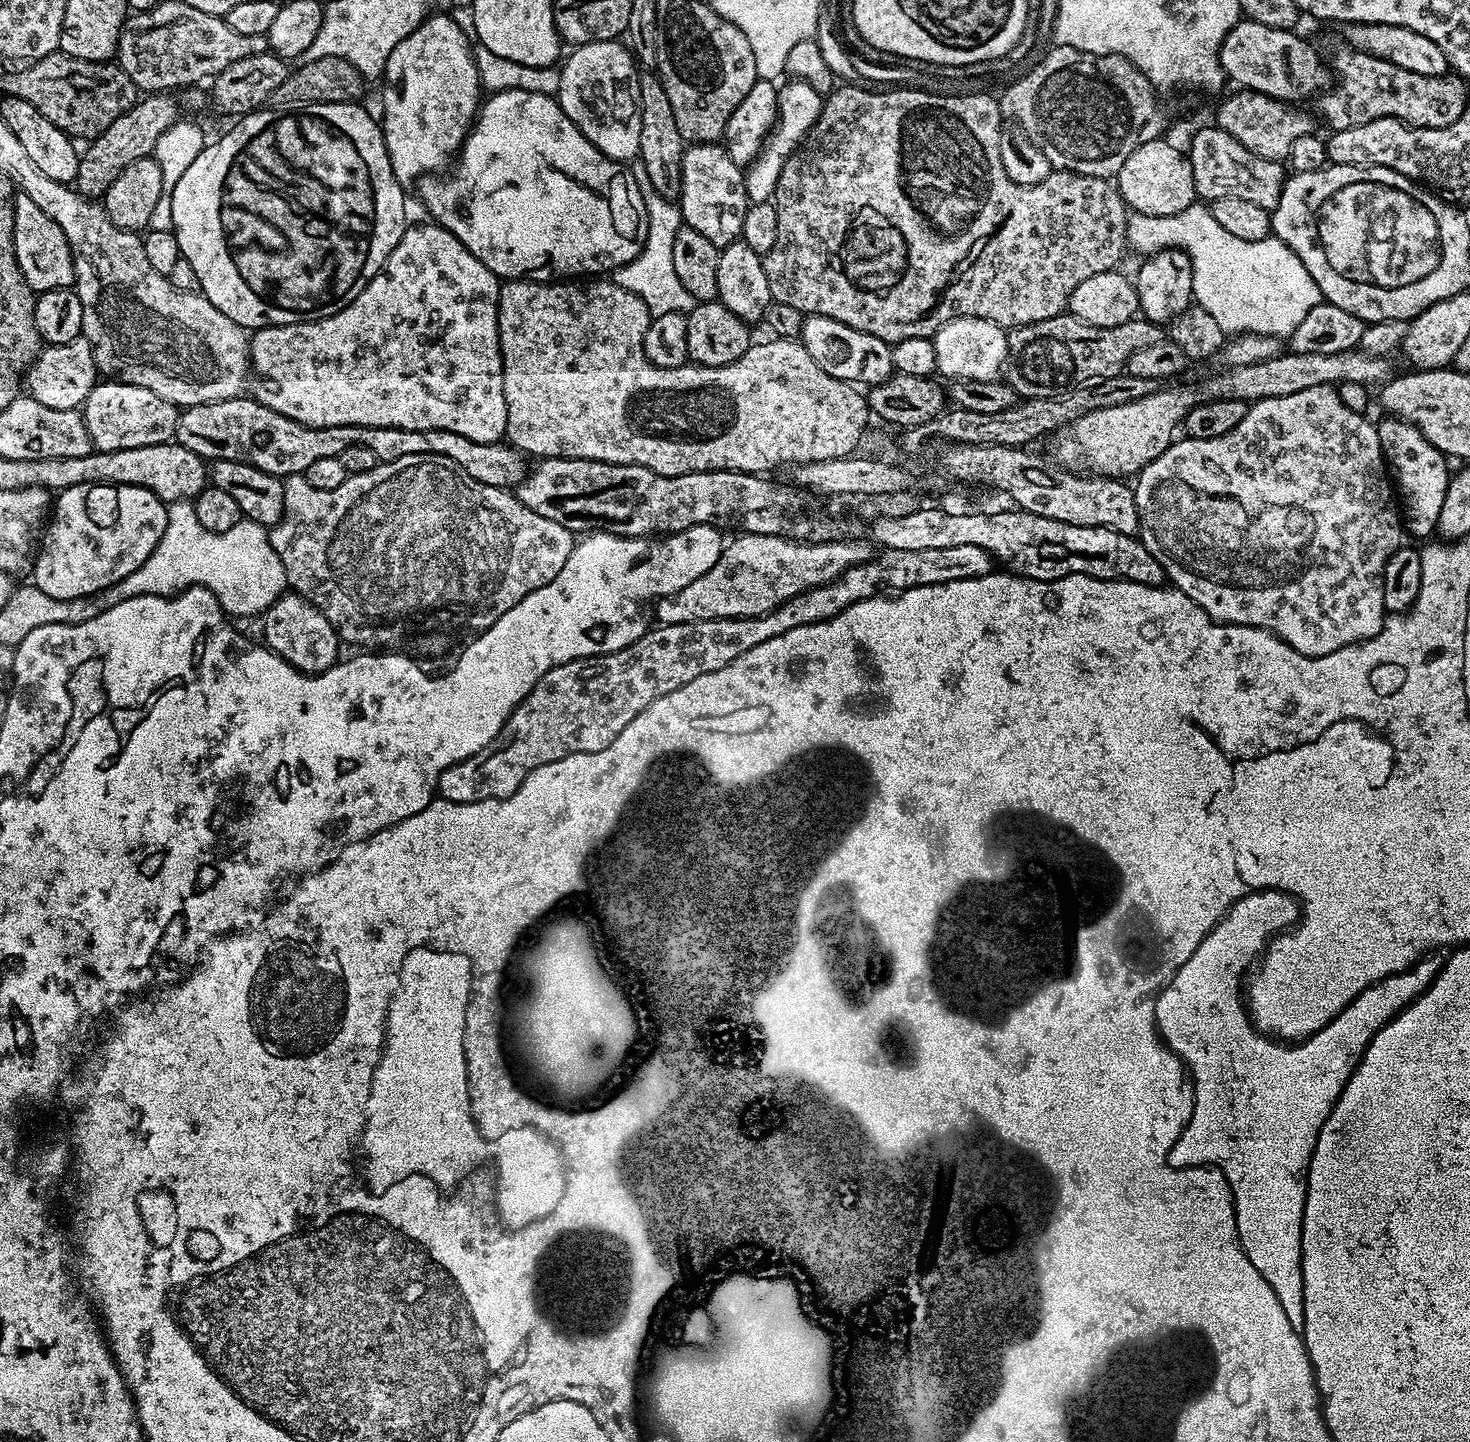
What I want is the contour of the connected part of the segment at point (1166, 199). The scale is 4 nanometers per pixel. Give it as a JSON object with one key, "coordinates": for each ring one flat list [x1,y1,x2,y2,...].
{"coordinates":[[1160,137,1138,146,1116,175,1116,185,1125,204,1135,213,1150,217,1168,217,1181,213,1197,201,1193,185,1193,167,1187,153]]}

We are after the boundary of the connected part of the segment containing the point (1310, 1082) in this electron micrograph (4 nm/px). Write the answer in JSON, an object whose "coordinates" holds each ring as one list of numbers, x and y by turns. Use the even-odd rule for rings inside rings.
{"coordinates":[[1261,889,1259,892,1250,892,1239,899,1238,902,1232,904,1228,908,1227,914,1212,928,1210,934,1199,943,1198,950,1188,954,1188,968,1184,968,1183,972,1180,972,1175,984,1172,984,1168,992,1165,993,1163,1000,1160,1000,1159,1018,1161,1028,1164,1030,1161,1035,1163,1041,1171,1041,1174,1036,1188,1036,1186,1072,1198,1074,1198,1095,1200,1095,1198,1118,1192,1120,1192,1127,1186,1129,1183,1139,1180,1139,1179,1144,1176,1144,1176,1152,1172,1152,1172,1160,1216,1160,1216,1164,1224,1164,1224,1168,1228,1168,1228,1176,1232,1176,1232,1188,1238,1190,1240,1233,1246,1234,1246,1244,1243,1248,1248,1247,1248,1256,1256,1259,1256,1264,1262,1266,1264,1277,1267,1280,1272,1280,1270,1290,1274,1290,1274,1294,1282,1306,1282,1314,1286,1314,1286,1318,1290,1318,1290,1326,1294,1326,1294,1330,1300,1333,1302,1330,1304,1283,1302,1282,1300,1264,1296,1262,1297,1256,1300,1256,1300,1248,1296,1246,1296,1225,1300,1224,1300,1200,1304,1200,1304,1180,1300,1180,1300,1172,1304,1172,1304,1160,1308,1160,1308,1148,1312,1148,1312,1136,1316,1136,1316,1128,1320,1128,1320,1120,1324,1120,1332,1113,1336,1099,1342,1094,1346,1082,1352,1076,1352,1071,1356,1069,1357,1062,1360,1061,1360,1055,1365,1052,1365,1048,1373,1040,1374,1034,1432,984,1433,978,1439,974,1442,965,1444,965,1445,957,1438,952,1429,953,1423,960,1420,960,1419,963,1411,966,1408,970,1380,979,1377,983,1367,987,1362,994,1358,994,1358,997,1352,999,1349,1006,1344,1007,1326,1026,1322,1026,1322,1030,1318,1030,1306,1040,1291,1042,1287,1048,1280,1048,1275,1044,1269,1044,1267,1040,1260,1039,1260,1036,1256,1036,1255,1032,1252,1032,1251,1028,1248,1027,1248,1021,1244,1019,1246,1013,1243,1013,1240,1010,1240,1004,1237,1004,1237,977,1243,971,1244,964,1255,961,1265,951,1272,936,1293,927,1299,921,1299,916,1300,905,1296,897,1288,892,1276,889],[1264,1180,1284,1180,1284,1184,1264,1184]]}

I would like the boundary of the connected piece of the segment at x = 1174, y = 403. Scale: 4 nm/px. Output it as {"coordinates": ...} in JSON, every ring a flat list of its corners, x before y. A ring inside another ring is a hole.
{"coordinates":[[1172,386,1161,387,1146,398,1126,402,1126,406,1106,406,1102,410,1082,414,1055,437,1055,459,1063,467,1081,474,1135,477,1140,469,1173,443,1175,432,1184,423,1184,416,1198,402,1194,389,1168,387]]}

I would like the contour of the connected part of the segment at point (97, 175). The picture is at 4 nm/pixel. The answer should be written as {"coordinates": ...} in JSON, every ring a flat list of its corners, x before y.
{"coordinates":[[148,94,137,99,133,108,126,110,126,114,114,118,114,122,110,122,110,126,106,126,106,130,102,130,102,134,98,134,92,139,85,147,88,149,80,152,78,174,74,181,76,191,89,198,103,198,106,190,110,190,110,186,114,183,114,178,118,178,118,174,122,174,122,170,126,170,126,166,130,166,130,162,152,156,158,145,159,136,165,134,166,130,170,130,172,124,178,120,178,115,176,115,178,100,177,97,176,100,174,97,175,95,172,94]]}

